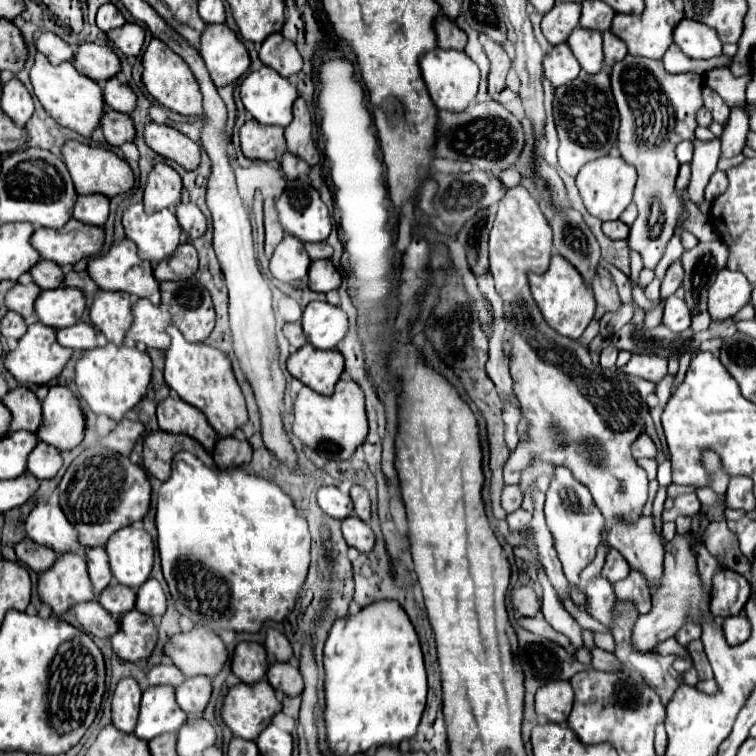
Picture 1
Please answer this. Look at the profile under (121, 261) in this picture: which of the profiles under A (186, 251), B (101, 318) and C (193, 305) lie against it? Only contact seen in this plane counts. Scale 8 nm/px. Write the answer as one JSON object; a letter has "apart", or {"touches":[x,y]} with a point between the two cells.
{"A":{"touches":[154,275]},"B":{"touches":[118,290]},"C":{"touches":[150,300]}}

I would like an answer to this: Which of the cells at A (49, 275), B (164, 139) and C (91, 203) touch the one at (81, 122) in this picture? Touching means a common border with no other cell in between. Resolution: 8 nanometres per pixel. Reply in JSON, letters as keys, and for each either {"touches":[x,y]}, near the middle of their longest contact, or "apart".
{"A":"apart","B":"apart","C":"apart"}

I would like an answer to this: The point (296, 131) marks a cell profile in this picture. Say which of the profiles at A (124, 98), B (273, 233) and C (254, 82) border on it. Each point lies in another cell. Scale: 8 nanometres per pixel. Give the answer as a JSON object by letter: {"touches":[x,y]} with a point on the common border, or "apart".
{"A":"apart","B":"apart","C":{"touches":[291,111]}}

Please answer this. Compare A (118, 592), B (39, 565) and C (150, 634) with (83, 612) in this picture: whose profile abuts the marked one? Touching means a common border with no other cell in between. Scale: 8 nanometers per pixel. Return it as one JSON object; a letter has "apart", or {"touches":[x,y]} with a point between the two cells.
{"A":{"touches":[105,609]},"B":"apart","C":{"touches":[117,629]}}

